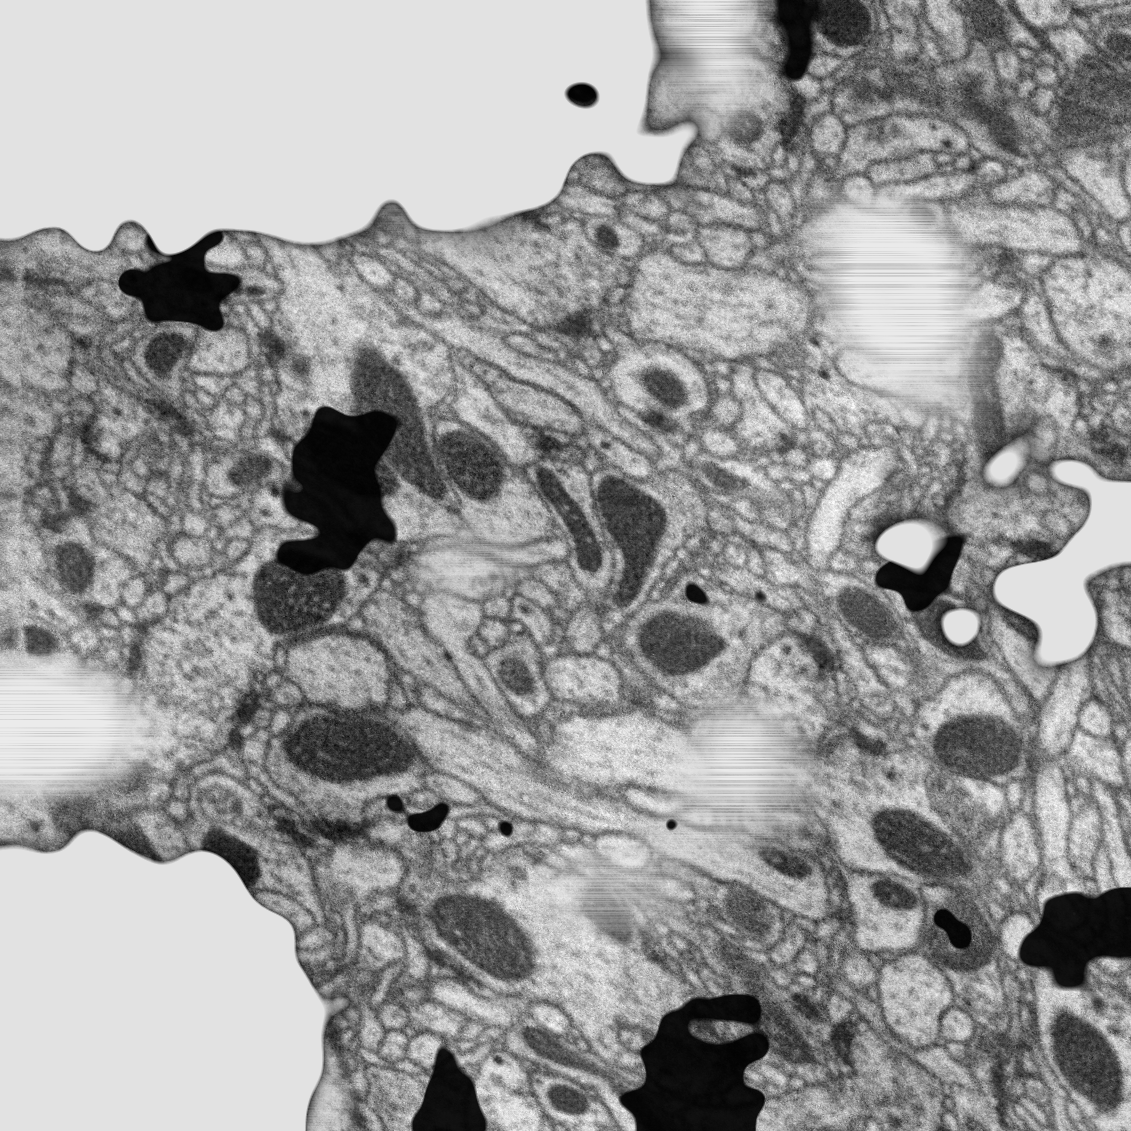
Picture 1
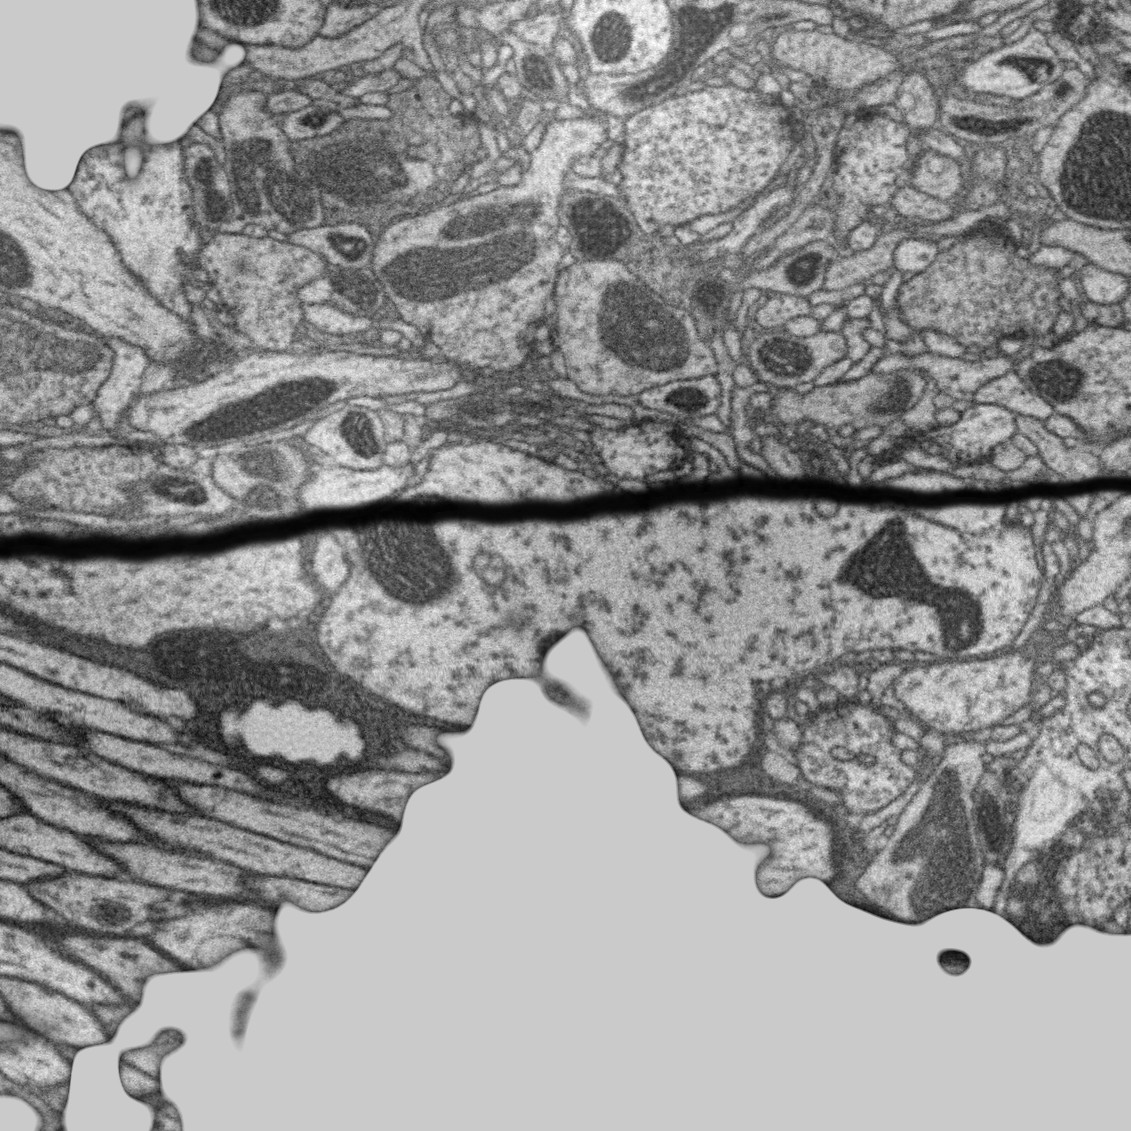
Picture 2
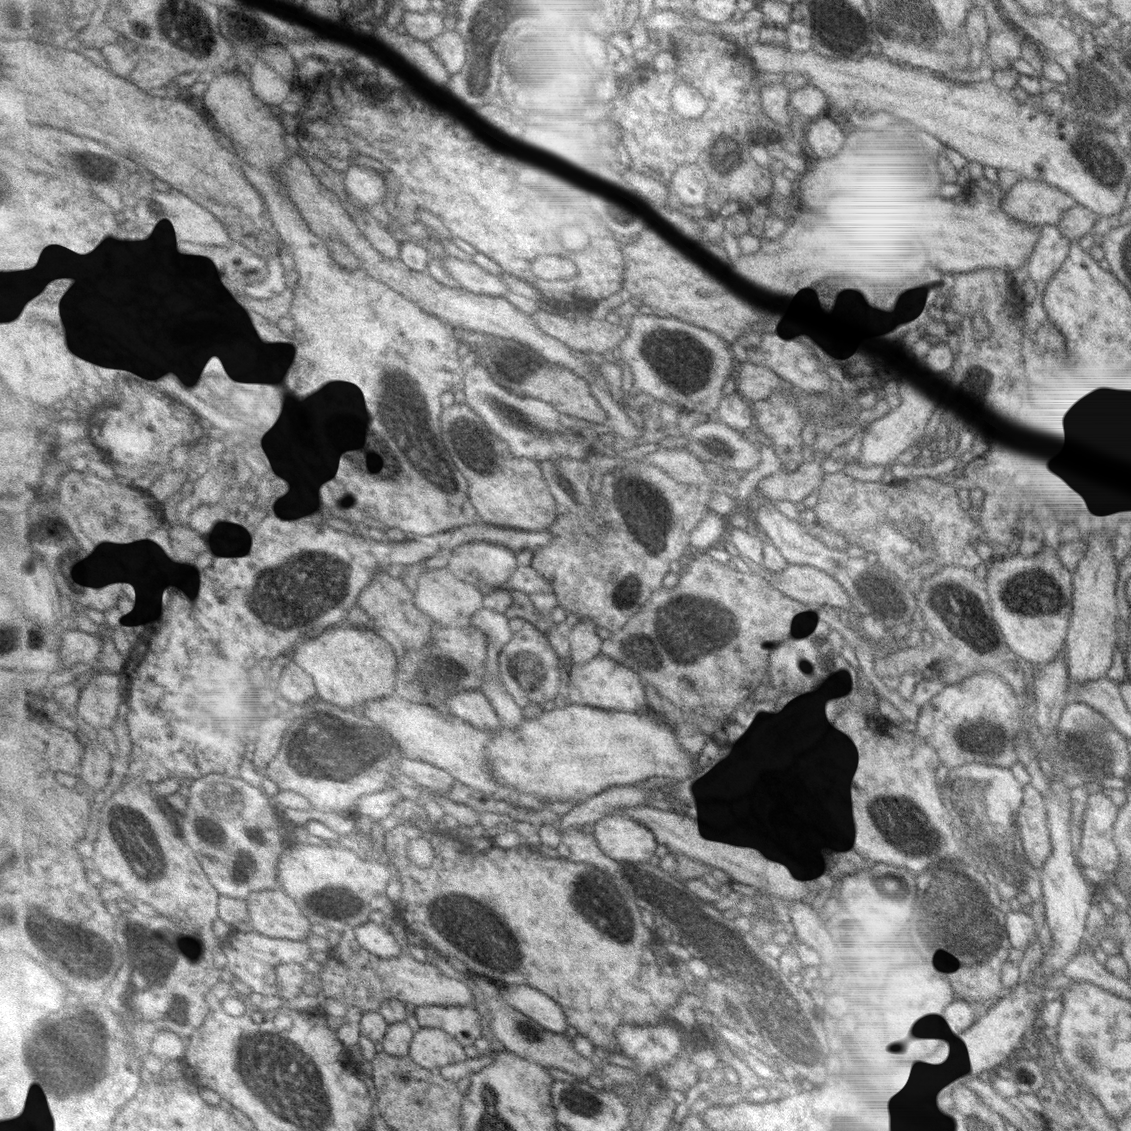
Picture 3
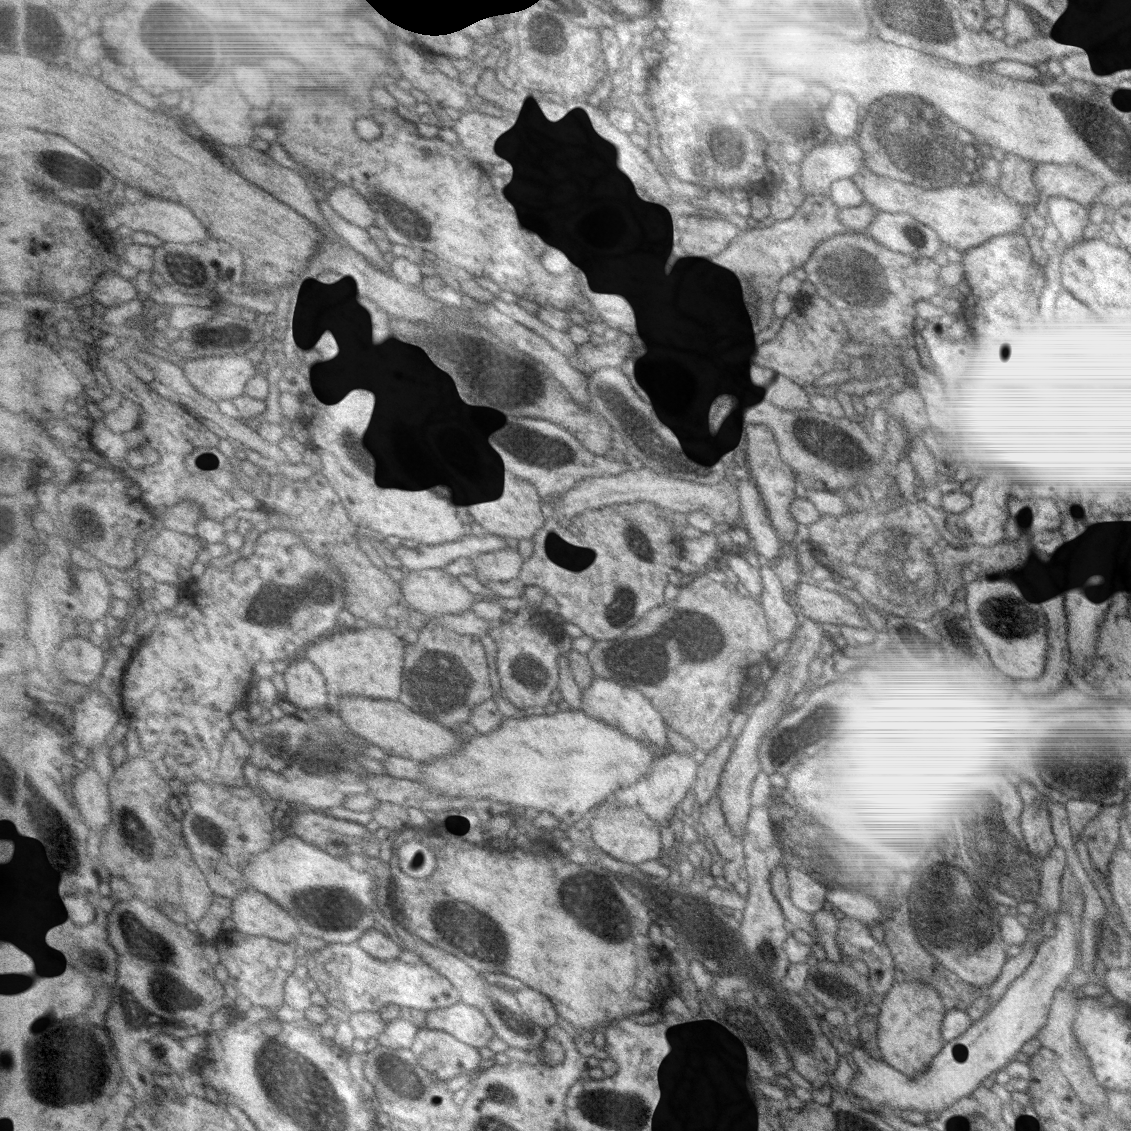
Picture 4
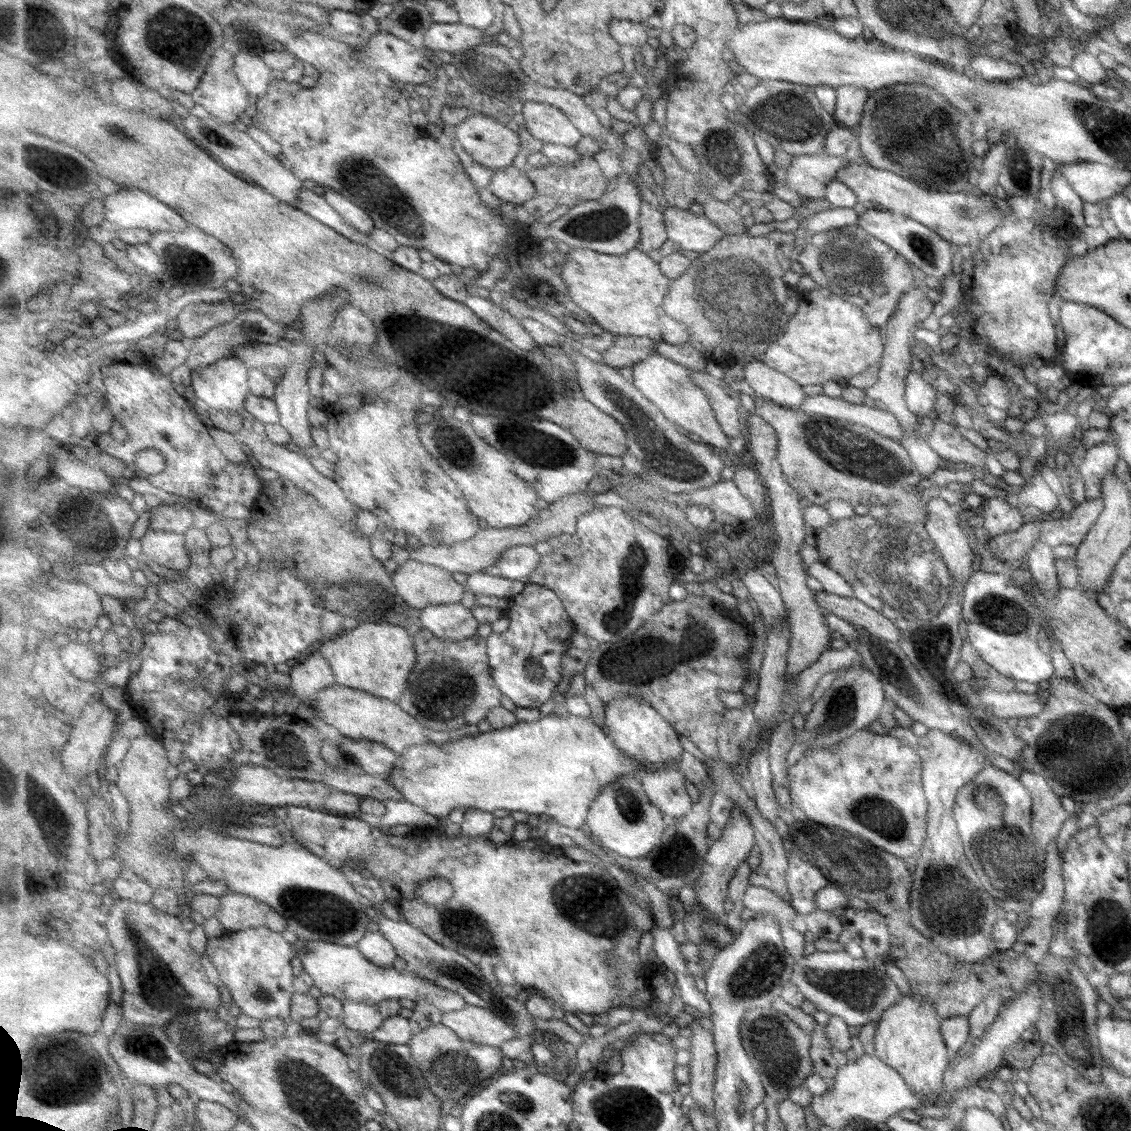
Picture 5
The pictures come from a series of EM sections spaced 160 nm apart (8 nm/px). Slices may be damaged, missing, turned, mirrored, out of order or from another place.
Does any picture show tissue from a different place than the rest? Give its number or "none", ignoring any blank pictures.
2

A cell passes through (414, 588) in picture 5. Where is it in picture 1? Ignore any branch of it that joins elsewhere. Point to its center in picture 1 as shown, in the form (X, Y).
(453, 621)

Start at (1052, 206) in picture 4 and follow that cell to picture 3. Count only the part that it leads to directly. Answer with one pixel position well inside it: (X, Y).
(1051, 250)

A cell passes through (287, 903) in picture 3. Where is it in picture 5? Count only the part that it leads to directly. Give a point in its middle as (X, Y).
(239, 912)

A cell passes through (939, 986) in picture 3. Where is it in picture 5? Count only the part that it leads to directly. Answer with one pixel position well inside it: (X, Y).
(909, 1038)

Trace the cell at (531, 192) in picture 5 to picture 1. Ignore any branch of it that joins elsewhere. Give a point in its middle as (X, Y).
(574, 198)

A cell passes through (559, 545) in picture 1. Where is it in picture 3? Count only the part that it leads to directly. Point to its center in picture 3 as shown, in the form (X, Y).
(189, 704)

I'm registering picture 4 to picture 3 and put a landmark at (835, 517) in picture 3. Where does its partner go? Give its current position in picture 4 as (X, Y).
(823, 539)

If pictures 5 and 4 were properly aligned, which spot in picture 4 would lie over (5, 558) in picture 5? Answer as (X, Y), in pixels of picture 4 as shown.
(5, 558)

